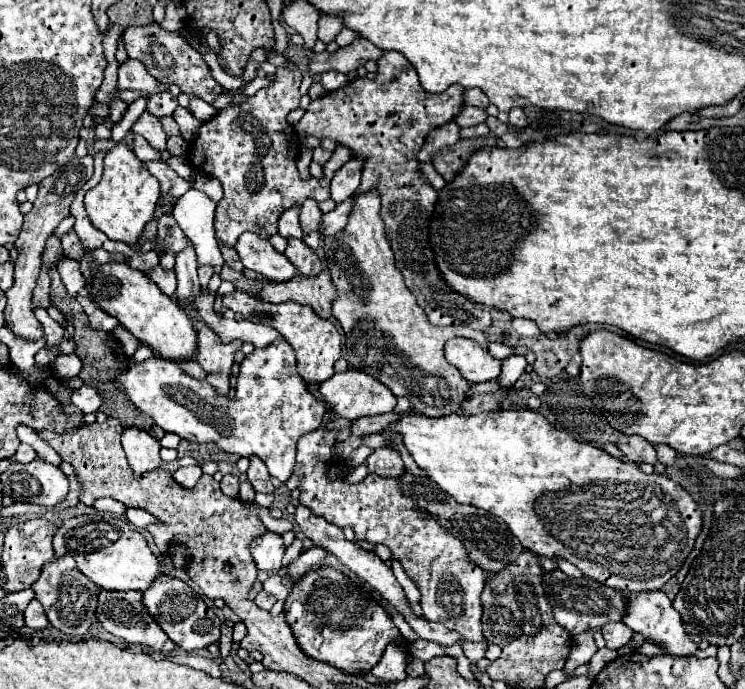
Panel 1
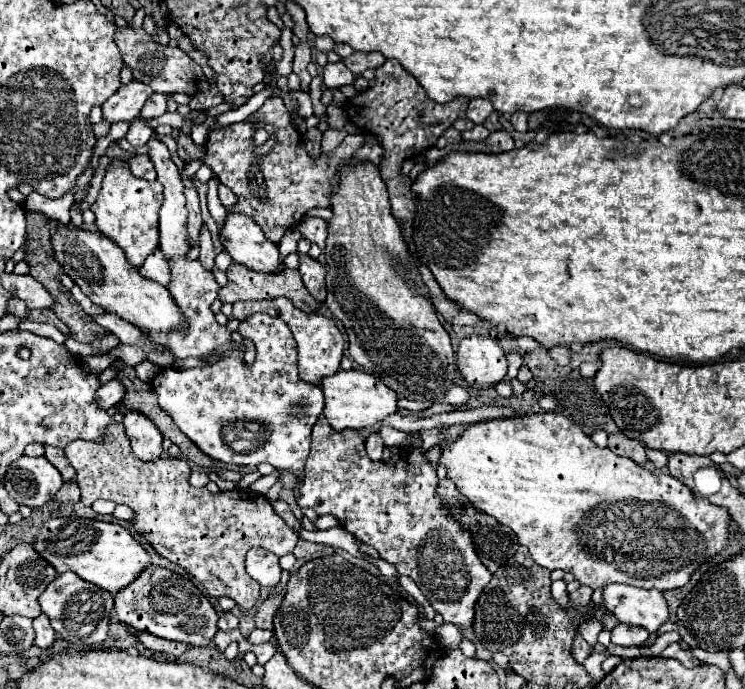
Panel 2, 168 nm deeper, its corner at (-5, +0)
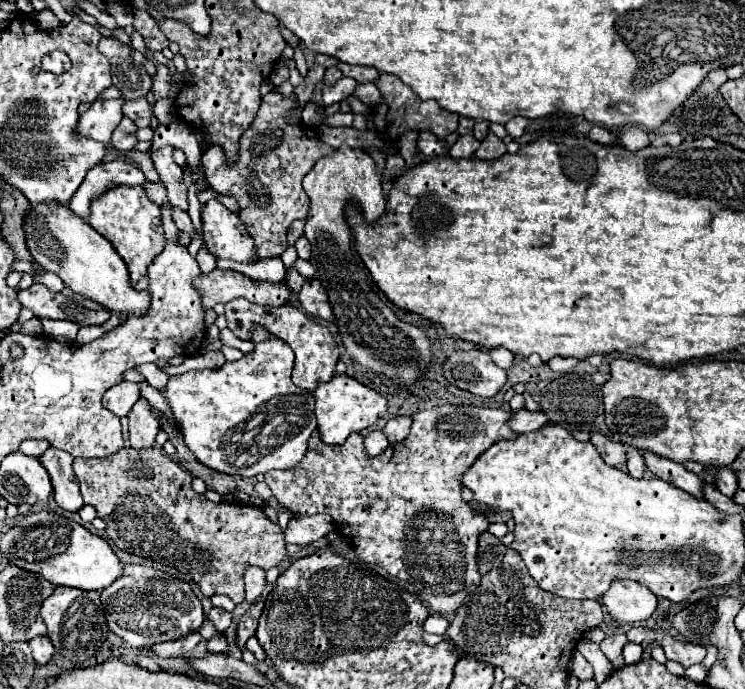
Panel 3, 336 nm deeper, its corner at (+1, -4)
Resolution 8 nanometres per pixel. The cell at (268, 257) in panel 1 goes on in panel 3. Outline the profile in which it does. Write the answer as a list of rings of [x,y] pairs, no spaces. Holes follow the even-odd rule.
[[[210,199],[202,209],[204,247],[218,259],[250,263],[254,257],[254,241],[248,237],[238,215],[228,211],[218,199]]]

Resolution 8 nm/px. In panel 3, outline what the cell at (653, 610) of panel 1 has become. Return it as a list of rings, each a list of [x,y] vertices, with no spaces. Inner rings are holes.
[[[616,579],[604,593],[602,603],[612,615],[612,619],[620,625],[640,623],[654,613],[656,595],[636,581]]]

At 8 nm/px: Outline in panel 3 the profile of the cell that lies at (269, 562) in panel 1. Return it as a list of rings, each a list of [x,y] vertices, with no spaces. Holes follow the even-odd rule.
[[[248,567],[244,573],[244,581],[246,581],[246,601],[254,603],[262,589],[266,587],[266,577],[264,577],[264,569],[260,567]]]

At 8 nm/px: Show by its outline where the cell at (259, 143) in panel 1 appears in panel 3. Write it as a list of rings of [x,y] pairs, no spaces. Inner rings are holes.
[[[270,91],[260,105],[254,125],[240,139],[240,157],[236,165],[224,165],[222,149],[208,149],[204,153],[204,175],[208,185],[222,195],[230,195],[240,205],[240,221],[254,239],[256,257],[280,257],[288,247],[286,233],[292,221],[304,219],[308,213],[308,195],[302,189],[302,179],[316,159],[332,153],[334,149],[310,137],[308,129],[302,123],[288,123],[288,113],[298,107],[296,97],[284,97],[276,91]]]

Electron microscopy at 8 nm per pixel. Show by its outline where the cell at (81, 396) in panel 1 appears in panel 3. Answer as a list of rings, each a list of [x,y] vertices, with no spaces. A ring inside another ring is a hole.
[[[122,381],[120,385],[114,385],[112,389],[108,389],[104,393],[104,407],[110,409],[114,415],[118,417],[124,417],[132,405],[138,401],[140,397],[140,385],[138,383],[128,383],[128,381]]]

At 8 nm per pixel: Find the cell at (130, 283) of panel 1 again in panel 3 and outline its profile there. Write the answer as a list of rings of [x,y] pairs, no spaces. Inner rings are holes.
[[[44,201],[30,205],[24,215],[26,245],[34,261],[44,269],[56,273],[66,287],[82,297],[88,297],[112,313],[136,315],[148,307],[148,291],[136,291],[128,281],[128,267],[112,249],[112,243],[96,233],[86,221],[76,217],[68,205],[58,201]]]

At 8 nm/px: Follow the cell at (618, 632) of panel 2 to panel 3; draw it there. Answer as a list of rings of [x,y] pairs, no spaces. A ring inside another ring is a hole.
[[[632,627],[626,633],[628,641],[632,643],[654,642],[660,643],[664,653],[670,661],[676,661],[684,667],[690,667],[694,663],[700,663],[706,657],[706,649],[702,645],[696,643],[688,643],[688,641],[678,641],[674,639],[666,629],[654,629],[646,627]]]

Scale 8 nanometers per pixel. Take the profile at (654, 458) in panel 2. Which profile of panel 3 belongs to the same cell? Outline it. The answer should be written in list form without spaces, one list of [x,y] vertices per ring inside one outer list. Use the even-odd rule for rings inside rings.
[[[630,447],[630,449],[628,449],[628,455],[626,455],[626,469],[628,469],[628,475],[634,477],[634,479],[644,477],[646,465],[644,465],[644,459],[642,459],[642,455],[640,455],[640,451],[638,451],[636,447]]]

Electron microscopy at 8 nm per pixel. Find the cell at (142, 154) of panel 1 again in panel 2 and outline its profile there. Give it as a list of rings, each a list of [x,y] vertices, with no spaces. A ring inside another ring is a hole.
[[[136,119],[136,121],[132,121],[132,125],[130,125],[128,133],[126,133],[126,139],[128,139],[128,143],[132,147],[140,147],[140,145],[146,145],[146,141],[150,139],[152,133],[154,131],[146,123],[140,123],[140,119]]]

